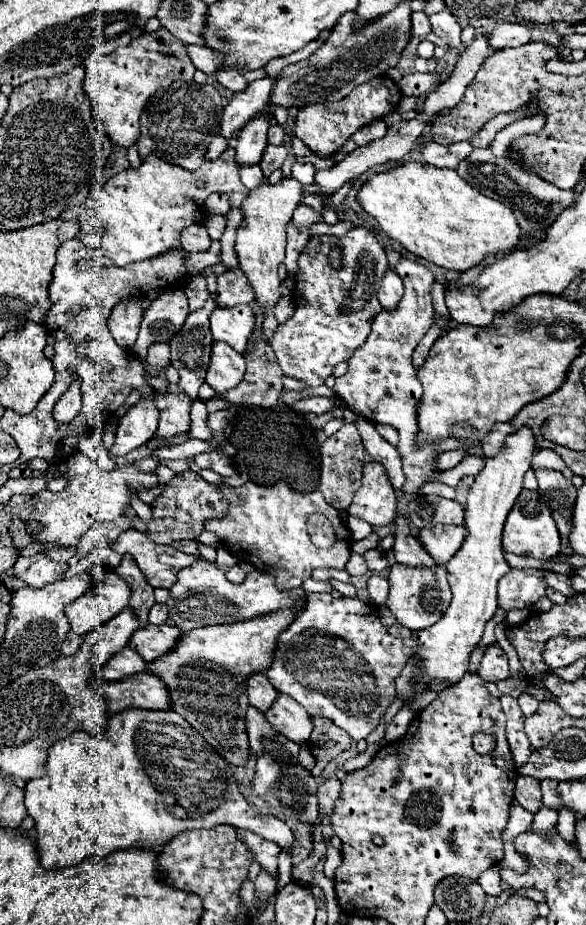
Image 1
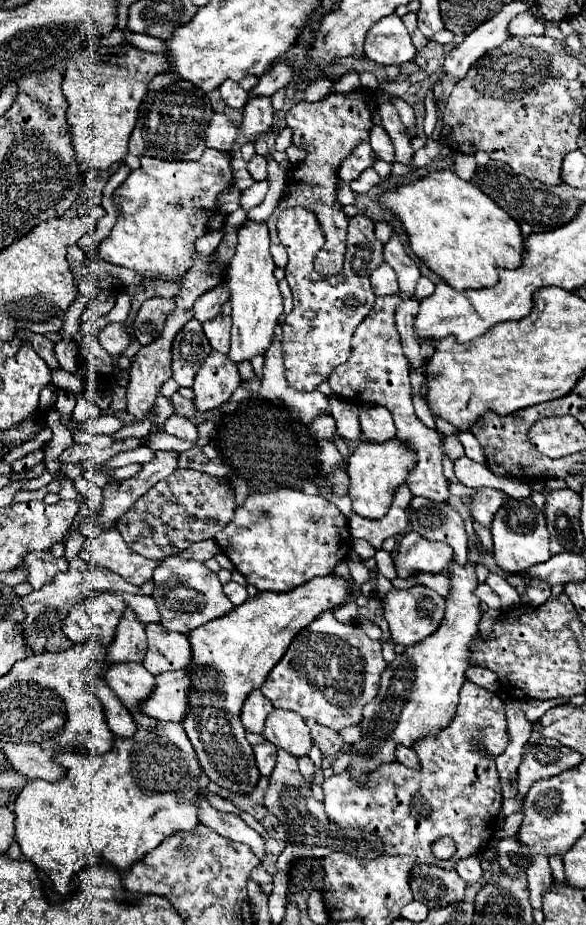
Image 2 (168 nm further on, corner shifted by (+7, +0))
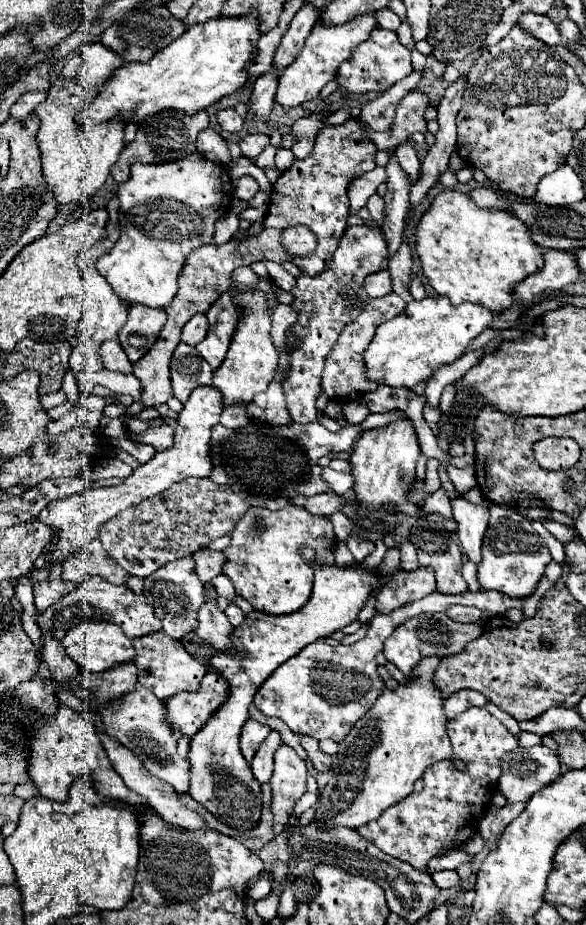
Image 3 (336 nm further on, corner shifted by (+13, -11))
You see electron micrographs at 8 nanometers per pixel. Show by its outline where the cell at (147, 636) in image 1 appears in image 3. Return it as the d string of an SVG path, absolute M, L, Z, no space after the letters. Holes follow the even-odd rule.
M163 630L161 632L153 632L141 638L133 640L133 648L137 650L135 656L135 664L139 670L139 684L149 688L159 700L167 700L173 694L179 692L193 692L197 690L197 686L201 684L201 678L207 674L209 666L205 660L201 658L193 658L179 640L169 638Z

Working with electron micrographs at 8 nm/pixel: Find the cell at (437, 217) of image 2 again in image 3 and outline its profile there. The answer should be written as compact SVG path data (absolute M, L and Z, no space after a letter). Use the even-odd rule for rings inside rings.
M445 190L435 196L431 208L423 214L417 224L417 254L421 258L423 274L437 294L449 296L457 306L461 302L481 304L493 314L501 314L513 304L513 288L529 274L535 274L543 266L543 250L537 246L529 234L529 228L521 220L503 210L479 208L467 194L457 190Z

